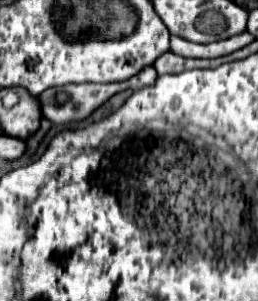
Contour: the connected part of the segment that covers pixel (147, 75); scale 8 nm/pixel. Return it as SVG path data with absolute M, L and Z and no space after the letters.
M146 66L142 68L136 76L124 80L124 82L112 82L112 84L66 84L66 86L56 86L56 88L50 88L50 90L44 90L38 98L40 102L40 110L42 110L42 116L48 118L52 124L58 124L58 126L66 126L70 122L80 122L84 120L86 116L92 114L92 110L96 110L100 104L104 104L110 96L114 96L116 92L122 92L122 90L140 90L144 86L150 86L154 80L156 80L156 70L152 66Z

